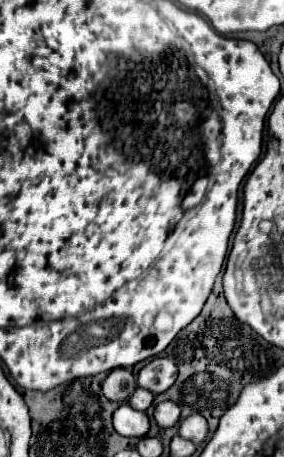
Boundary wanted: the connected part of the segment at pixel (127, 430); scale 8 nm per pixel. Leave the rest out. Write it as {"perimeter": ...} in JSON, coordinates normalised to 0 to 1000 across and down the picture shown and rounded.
{"perimeter":[[[430,882],[401,904],[401,939],[437,956],[507,956],[528,939],[521,908]]]}

